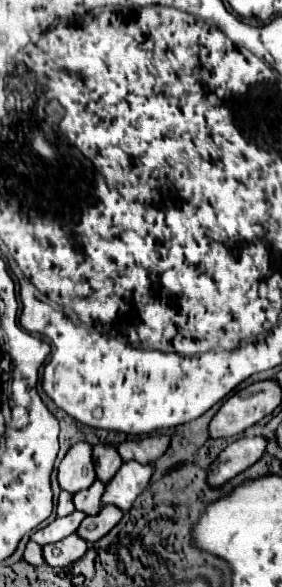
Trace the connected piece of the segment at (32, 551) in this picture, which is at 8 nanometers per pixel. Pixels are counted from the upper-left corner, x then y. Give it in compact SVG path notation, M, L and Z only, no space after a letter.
M28 542L26 552L24 552L24 560L30 564L42 564L42 546L38 546L36 542Z

